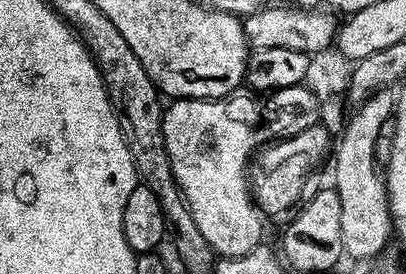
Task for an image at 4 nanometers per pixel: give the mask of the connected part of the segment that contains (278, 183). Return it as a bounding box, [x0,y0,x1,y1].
[249,124,333,215]

